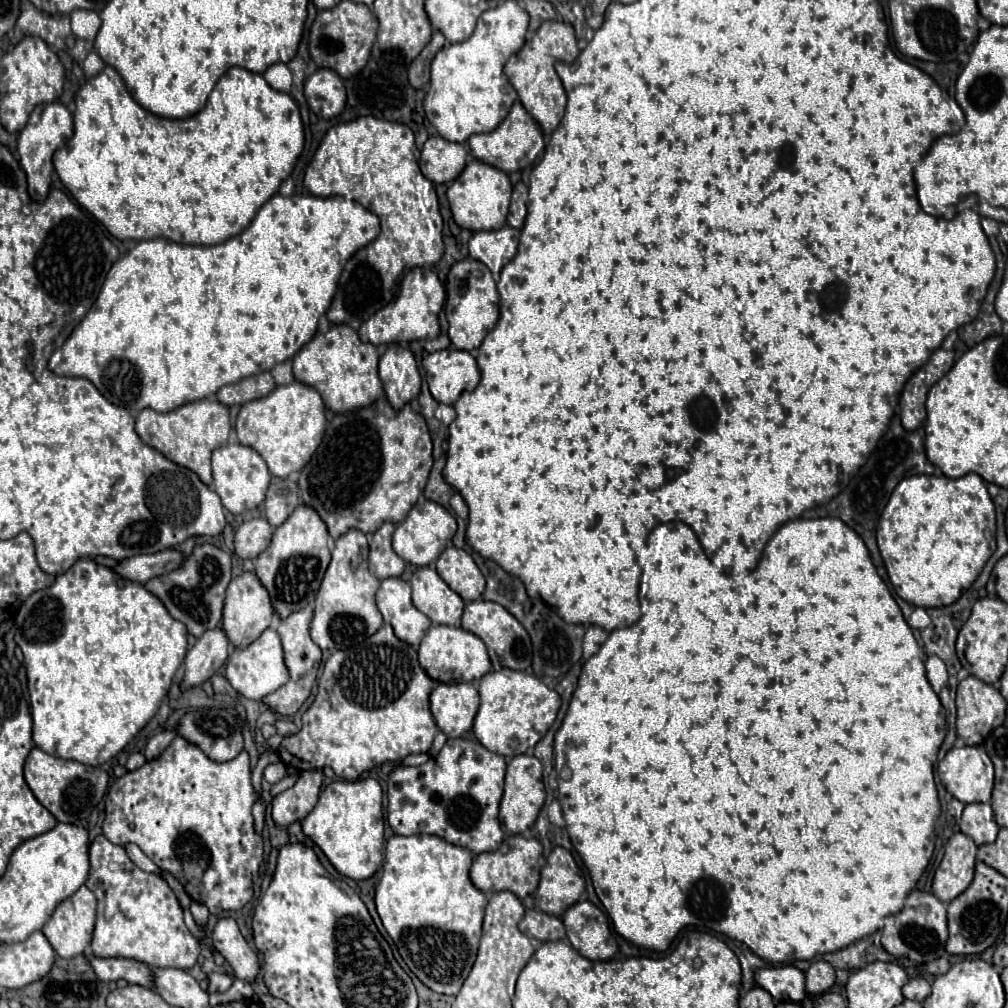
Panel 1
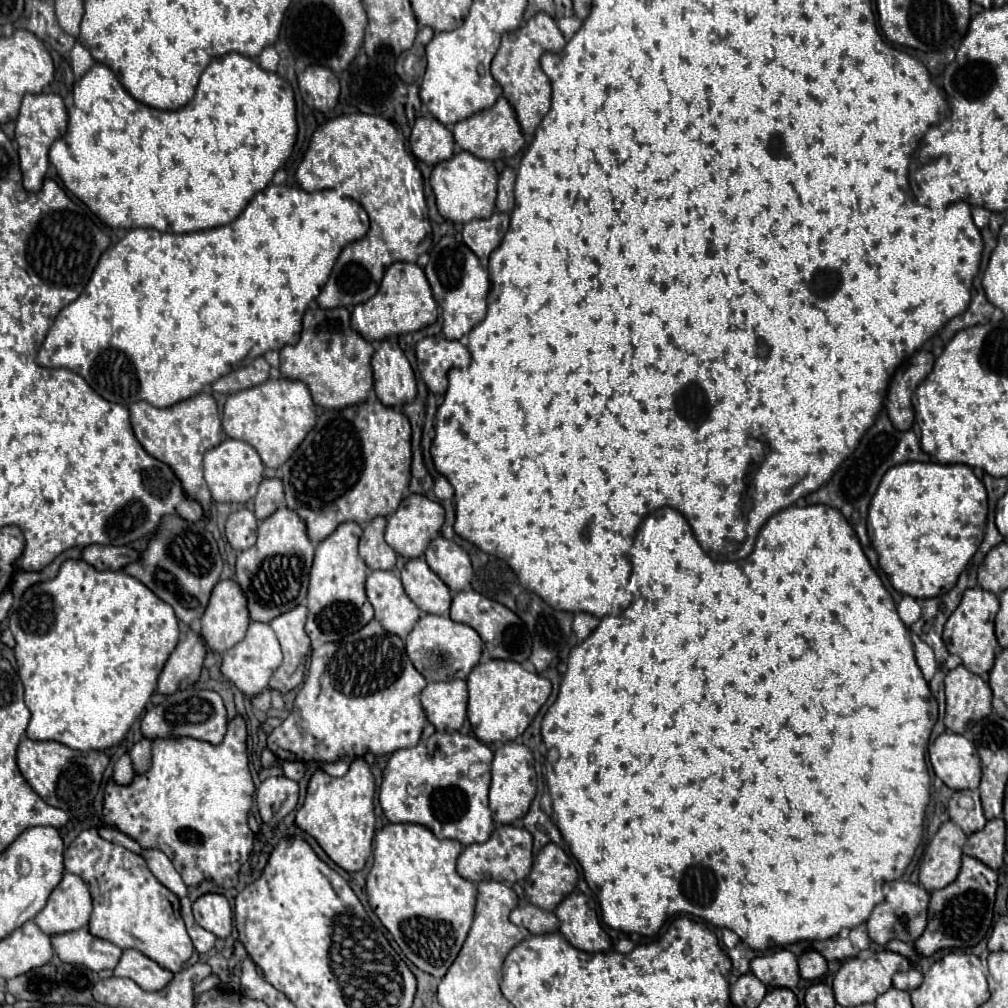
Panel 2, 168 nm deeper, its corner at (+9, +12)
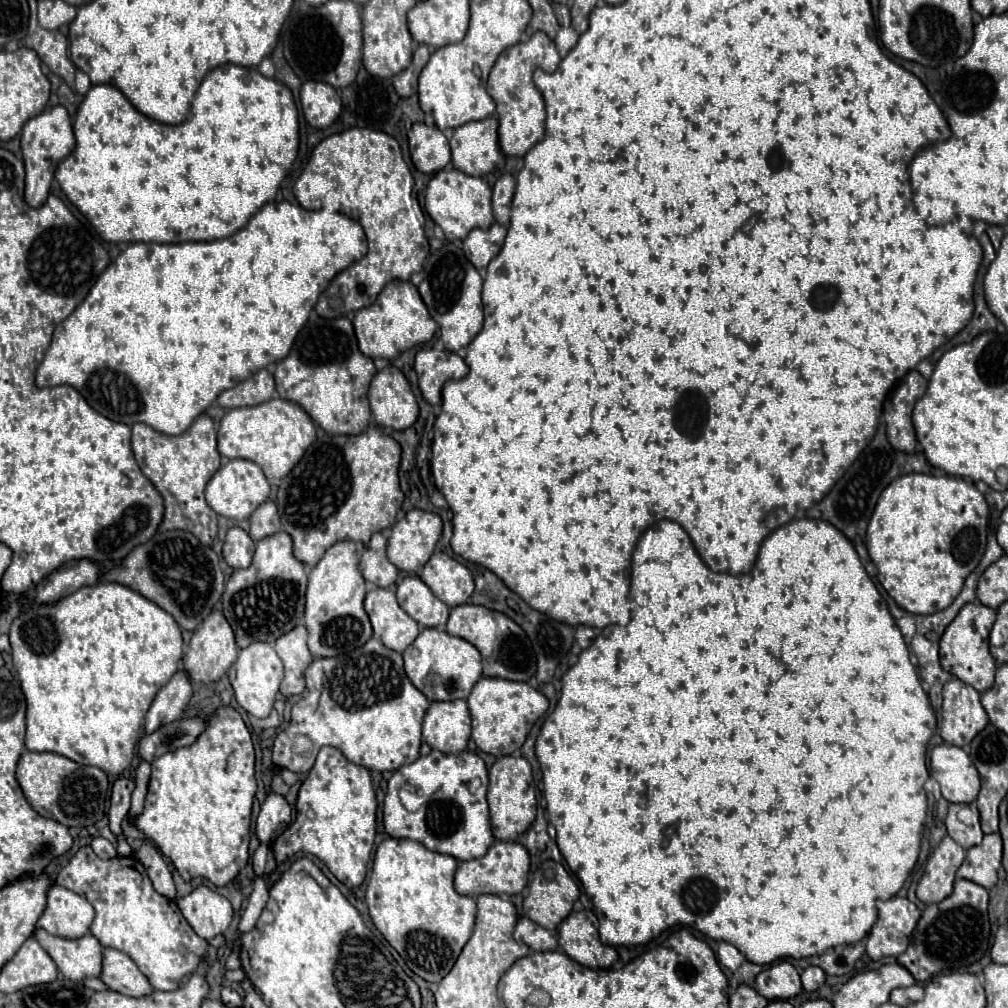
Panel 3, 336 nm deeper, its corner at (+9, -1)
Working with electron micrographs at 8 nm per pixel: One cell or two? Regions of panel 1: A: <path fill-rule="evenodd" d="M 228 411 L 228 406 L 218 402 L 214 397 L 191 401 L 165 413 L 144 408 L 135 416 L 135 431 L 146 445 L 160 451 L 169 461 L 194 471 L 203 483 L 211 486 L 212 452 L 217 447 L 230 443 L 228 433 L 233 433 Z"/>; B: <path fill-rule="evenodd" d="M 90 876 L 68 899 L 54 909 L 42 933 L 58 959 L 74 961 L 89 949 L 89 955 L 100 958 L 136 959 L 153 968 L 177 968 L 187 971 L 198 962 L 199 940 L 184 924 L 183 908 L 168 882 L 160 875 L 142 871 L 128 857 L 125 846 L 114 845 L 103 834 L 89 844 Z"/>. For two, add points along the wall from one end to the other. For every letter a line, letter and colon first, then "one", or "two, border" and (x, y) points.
A: one
B: two, border (84, 886), (94, 895), (96, 900), (96, 918), (88, 944), (89, 948)

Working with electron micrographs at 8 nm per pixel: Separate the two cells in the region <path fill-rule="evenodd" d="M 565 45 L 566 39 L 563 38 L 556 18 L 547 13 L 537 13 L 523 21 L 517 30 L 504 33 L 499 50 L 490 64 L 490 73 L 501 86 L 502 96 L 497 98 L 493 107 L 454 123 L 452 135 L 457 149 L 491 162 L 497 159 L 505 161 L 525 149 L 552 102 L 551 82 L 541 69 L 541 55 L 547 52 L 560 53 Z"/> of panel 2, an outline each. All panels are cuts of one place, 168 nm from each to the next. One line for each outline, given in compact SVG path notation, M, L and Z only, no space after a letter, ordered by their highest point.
M537 13L531 19L523 21L517 30L504 33L499 50L490 64L490 73L501 86L502 96L515 110L515 116L527 143L532 140L552 102L551 82L541 69L541 55L547 52L560 53L565 45L566 39L563 38L556 18L547 13Z
M504 96L497 98L493 107L473 113L471 117L462 121L457 121L454 123L454 128L452 135L457 149L467 151L485 161L494 162L497 159L505 161L509 157L512 158L520 150L525 149L525 145L527 145L517 116L515 116L515 110L511 108L509 101Z

